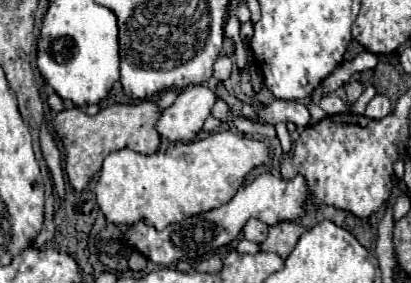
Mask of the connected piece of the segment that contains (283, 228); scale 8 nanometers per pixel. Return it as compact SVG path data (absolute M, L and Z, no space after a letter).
M290 221L272 225L270 227L270 233L268 233L268 239L260 245L260 251L276 253L282 259L286 259L292 253L294 245L298 243L298 239L300 239L300 235L304 231L306 229L302 225L296 225L296 223L290 223Z

